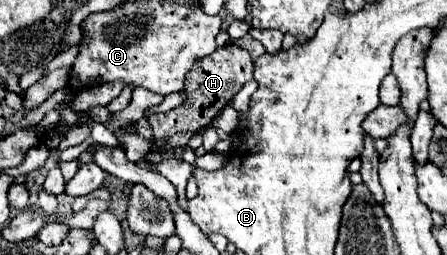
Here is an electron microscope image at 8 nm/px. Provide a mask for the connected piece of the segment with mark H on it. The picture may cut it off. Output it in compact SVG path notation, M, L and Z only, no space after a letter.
M237 44L219 46L213 54L197 60L193 64L193 68L189 70L189 74L185 78L185 92L187 92L185 106L179 106L171 112L155 114L149 118L153 136L167 138L167 136L187 132L187 130L191 134L197 134L199 130L203 130L205 126L209 126L213 122L213 118L225 108L225 104L229 104L233 100L233 96L243 88L243 84L251 78L253 78L253 62L251 62L249 52Z

